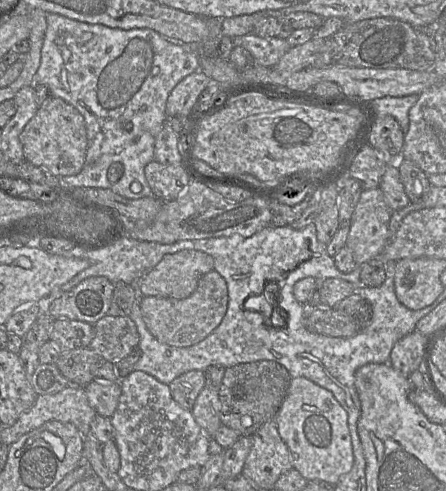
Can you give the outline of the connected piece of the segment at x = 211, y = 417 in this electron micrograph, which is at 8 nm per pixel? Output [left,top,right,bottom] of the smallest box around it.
[192,385,222,438]

